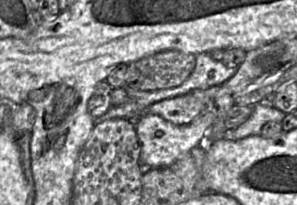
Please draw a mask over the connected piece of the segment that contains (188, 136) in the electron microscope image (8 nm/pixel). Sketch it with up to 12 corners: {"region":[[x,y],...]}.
{"region":[[203,111],[186,125],[155,114],[135,122],[141,159],[169,166],[208,139],[216,119]]}

